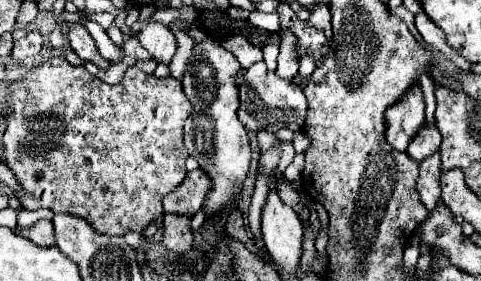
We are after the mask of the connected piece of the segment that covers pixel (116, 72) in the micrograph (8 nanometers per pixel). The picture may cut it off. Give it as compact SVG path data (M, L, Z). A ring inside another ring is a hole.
M124 57L120 63L110 65L110 69L106 69L106 71L98 71L98 79L106 81L106 83L110 83L110 85L118 85L118 83L122 81L126 69L132 67L134 63L136 63L134 57Z

